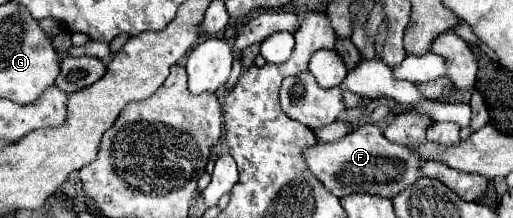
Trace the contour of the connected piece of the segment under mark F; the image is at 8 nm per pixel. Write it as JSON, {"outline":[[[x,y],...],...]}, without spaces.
{"outline":[[[365,124],[337,142],[317,142],[315,146],[309,146],[307,150],[303,150],[303,160],[307,162],[315,178],[325,184],[327,192],[335,194],[337,198],[355,192],[393,198],[419,178],[421,164],[421,158],[417,158],[415,152],[389,142],[375,124]]]}

